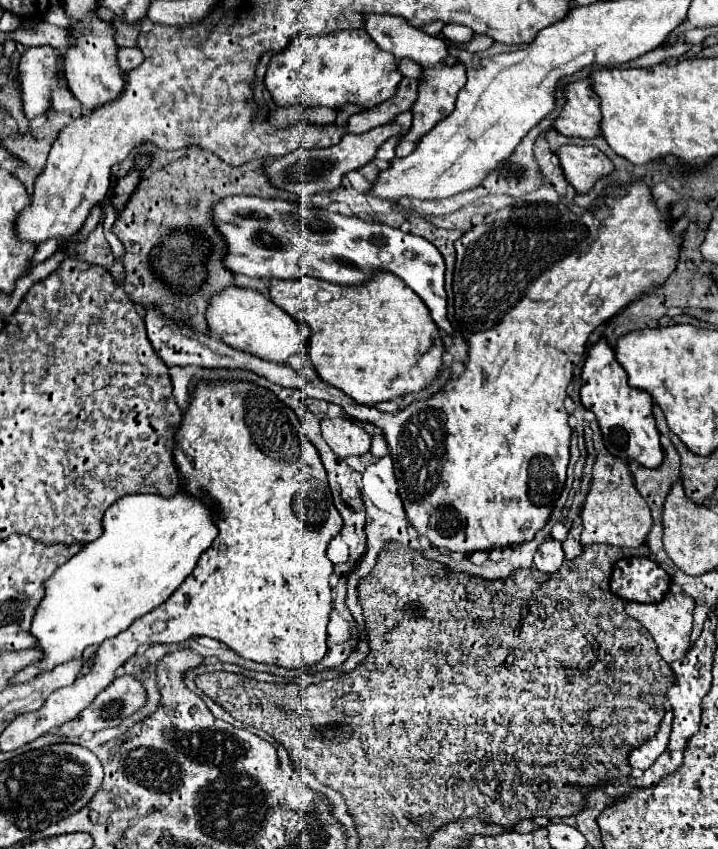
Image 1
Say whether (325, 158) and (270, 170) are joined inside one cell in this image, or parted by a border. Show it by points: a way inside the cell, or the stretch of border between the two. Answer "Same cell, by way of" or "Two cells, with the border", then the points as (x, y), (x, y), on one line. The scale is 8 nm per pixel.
Same cell, by way of (272, 172)

